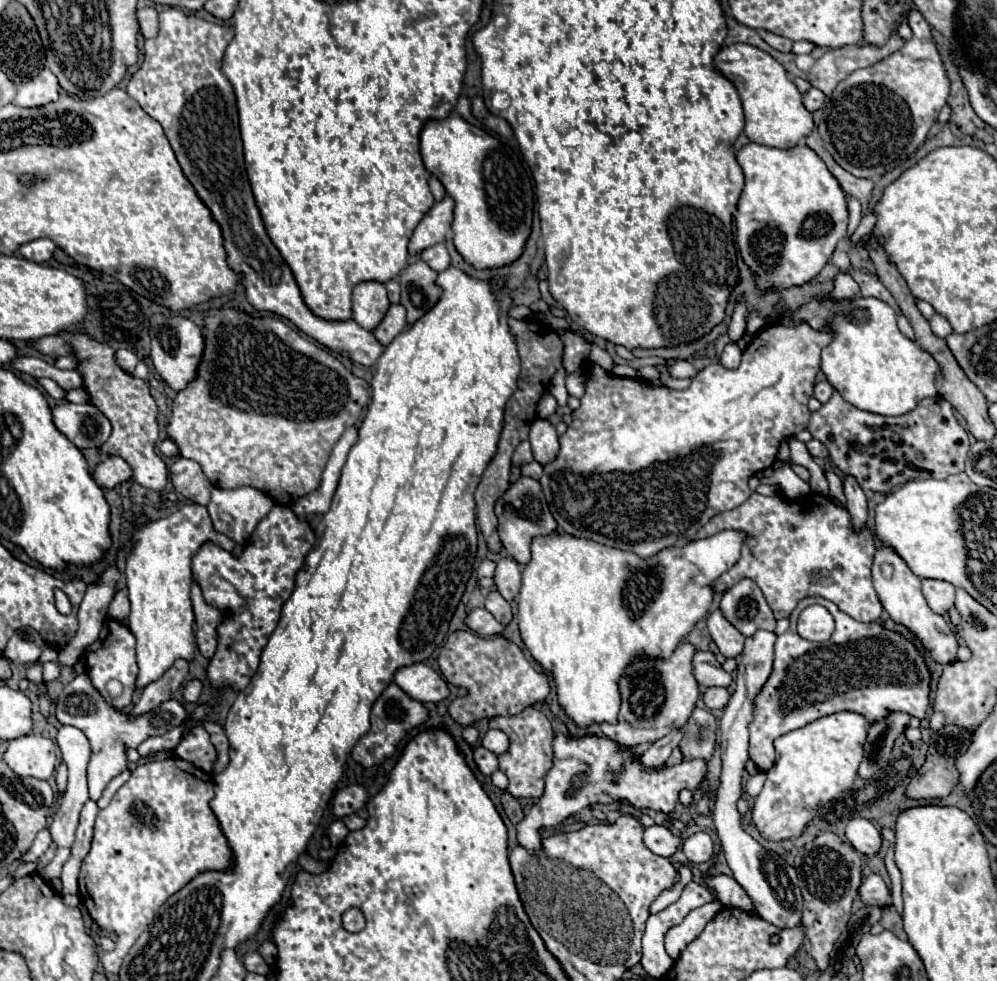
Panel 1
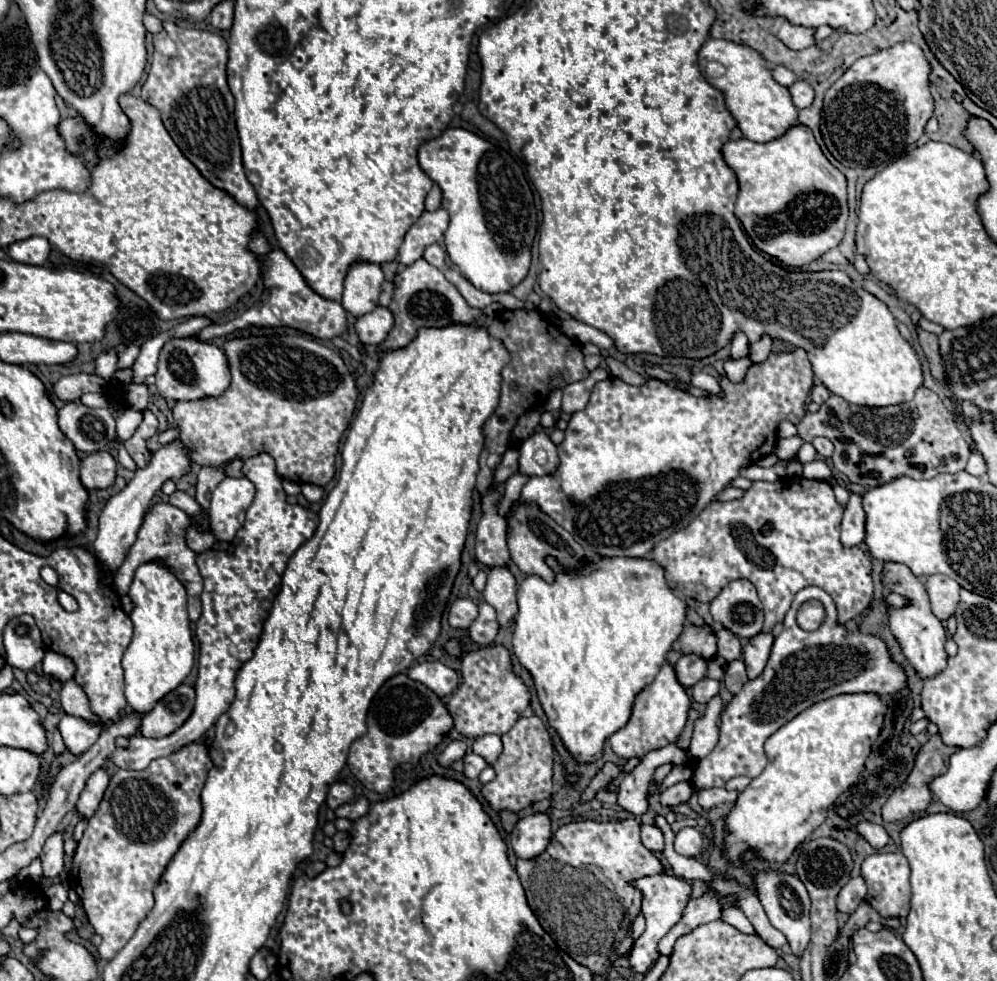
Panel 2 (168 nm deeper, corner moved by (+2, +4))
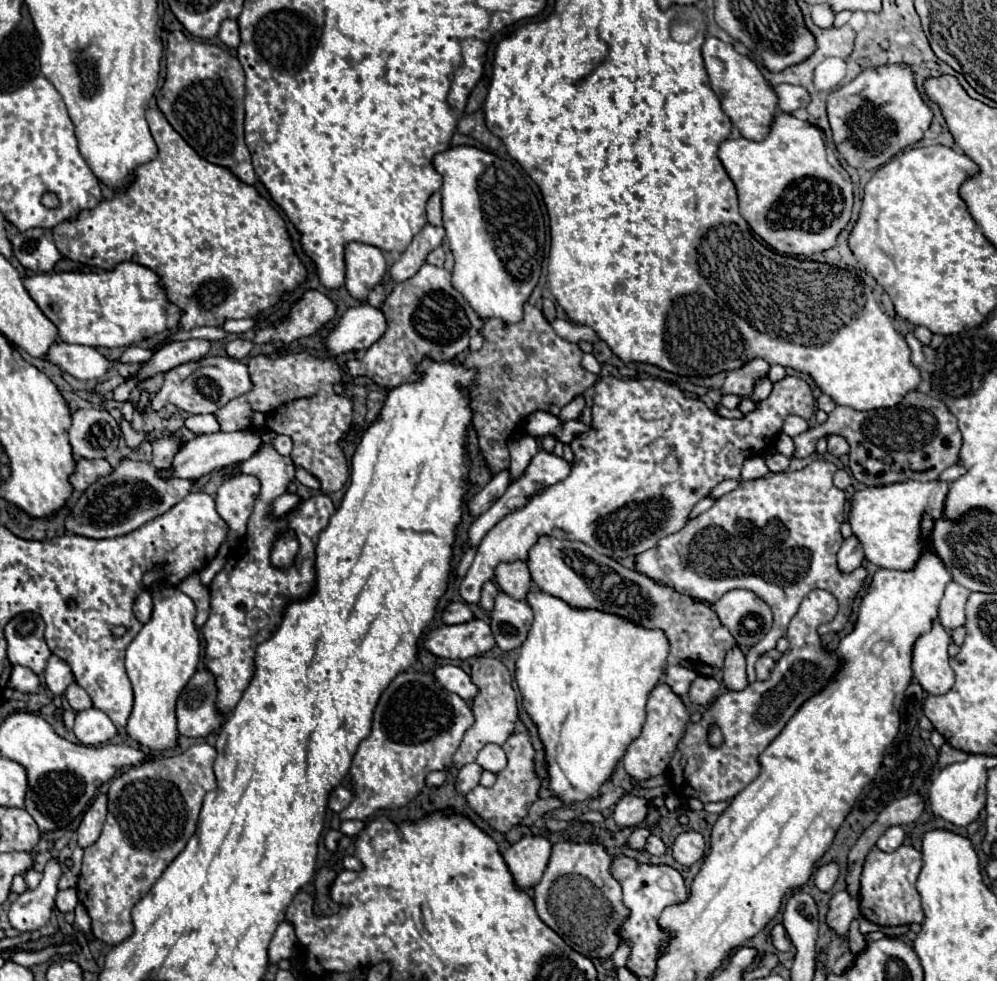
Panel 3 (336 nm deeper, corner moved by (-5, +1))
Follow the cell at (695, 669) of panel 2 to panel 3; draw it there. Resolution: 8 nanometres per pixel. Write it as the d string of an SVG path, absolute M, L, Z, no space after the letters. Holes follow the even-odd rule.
M668 666L666 668L666 684L670 686L670 690L678 696L684 696L688 694L688 688L690 684L694 682L696 674L692 674L692 670L688 668L682 668L682 666Z

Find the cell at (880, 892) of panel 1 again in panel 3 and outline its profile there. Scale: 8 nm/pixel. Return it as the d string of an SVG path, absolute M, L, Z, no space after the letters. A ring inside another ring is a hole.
M846 890L836 892L830 902L828 902L828 914L826 914L826 924L838 934L846 936L850 922L860 916L858 914L858 900L850 898Z

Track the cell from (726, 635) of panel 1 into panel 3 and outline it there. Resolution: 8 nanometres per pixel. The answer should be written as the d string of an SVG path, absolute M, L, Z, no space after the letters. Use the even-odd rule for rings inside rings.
M736 646L726 654L726 662L722 668L722 682L728 690L744 690L748 686L748 676L746 676L746 660L742 650Z

